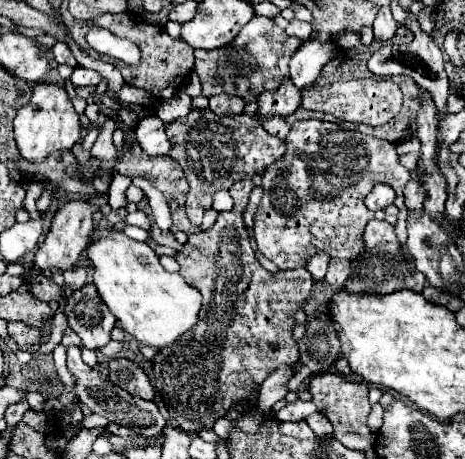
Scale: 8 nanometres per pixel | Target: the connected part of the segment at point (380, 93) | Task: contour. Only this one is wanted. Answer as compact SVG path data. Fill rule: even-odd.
M363 78L363 80L345 80L345 82L335 82L329 86L319 86L311 84L301 90L303 102L301 108L305 110L319 110L333 114L341 120L355 122L355 124L369 124L369 126L381 126L389 122L399 110L401 110L401 88L391 80L373 80L373 78Z

